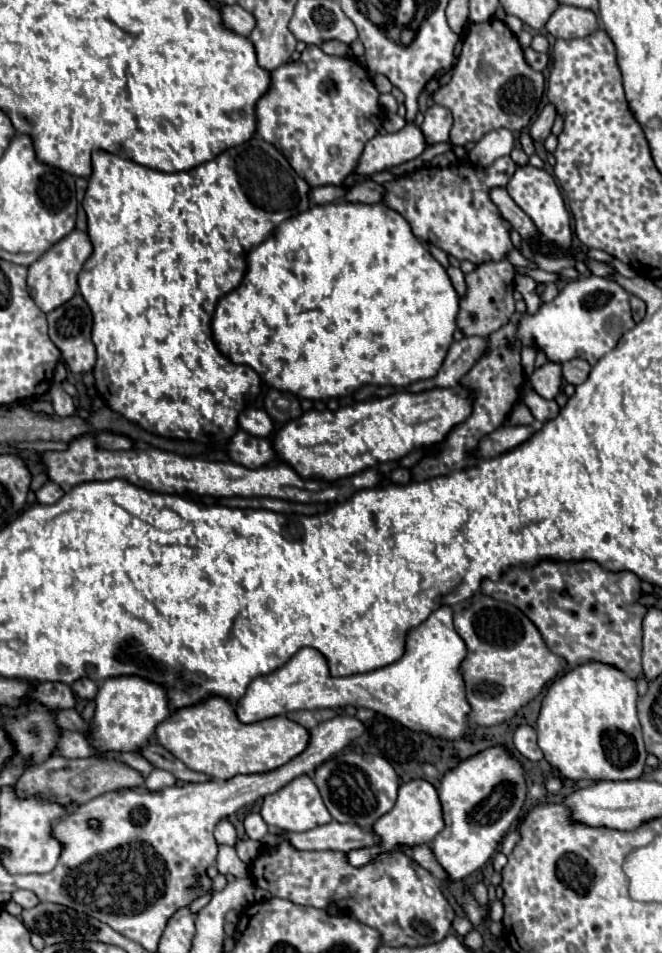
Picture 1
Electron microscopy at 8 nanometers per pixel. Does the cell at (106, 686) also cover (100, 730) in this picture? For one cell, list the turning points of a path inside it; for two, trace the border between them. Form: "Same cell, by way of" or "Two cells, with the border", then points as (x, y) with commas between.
Same cell, by way of (100, 709)

